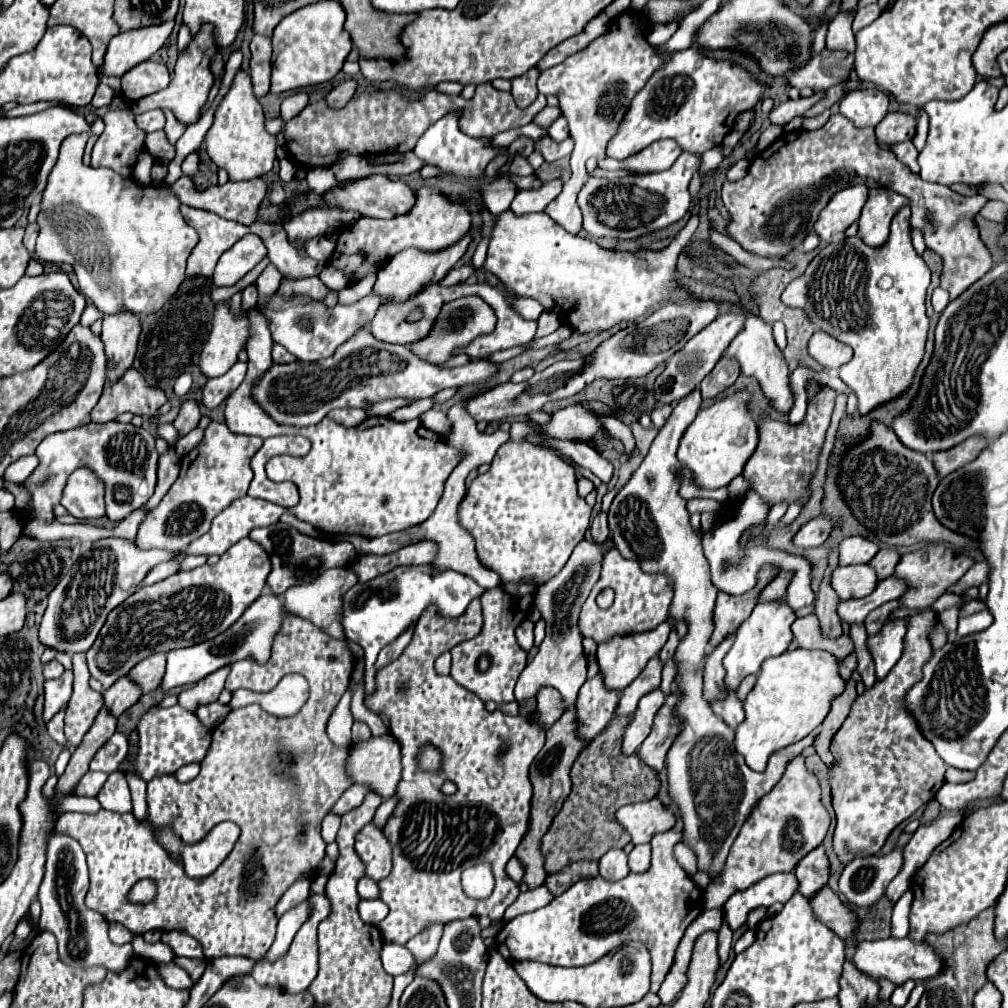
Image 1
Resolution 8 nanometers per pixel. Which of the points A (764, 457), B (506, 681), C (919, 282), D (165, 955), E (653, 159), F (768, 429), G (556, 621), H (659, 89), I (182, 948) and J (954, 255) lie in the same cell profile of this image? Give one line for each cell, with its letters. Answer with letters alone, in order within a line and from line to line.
A F
B
C
D
E
G
H
I
J

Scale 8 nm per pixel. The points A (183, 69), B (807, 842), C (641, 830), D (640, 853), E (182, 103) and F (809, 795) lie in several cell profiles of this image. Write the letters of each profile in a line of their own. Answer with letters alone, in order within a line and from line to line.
A E
B F
C
D

